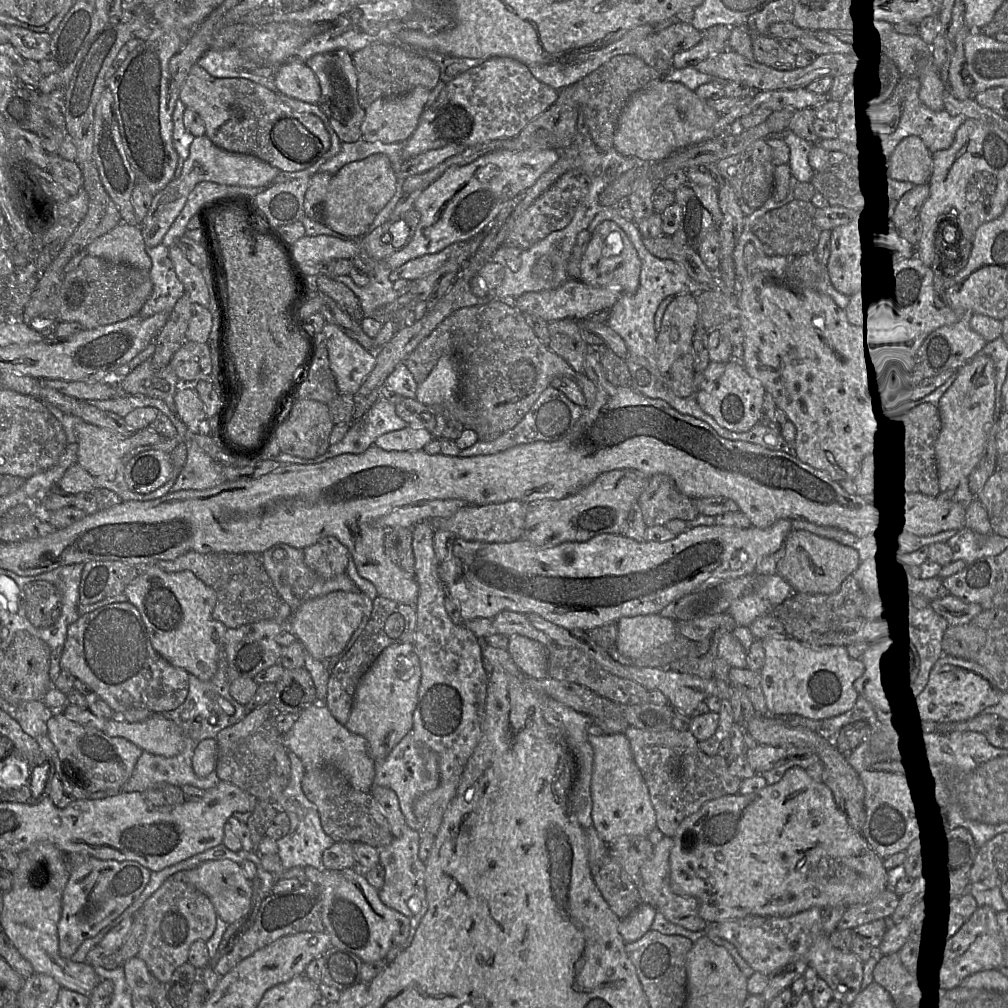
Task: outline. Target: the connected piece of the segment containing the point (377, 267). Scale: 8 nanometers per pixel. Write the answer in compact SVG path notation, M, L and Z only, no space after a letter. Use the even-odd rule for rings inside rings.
M383 261L369 263L368 278L366 286L358 286L347 275L331 277L353 291L360 302L364 317L373 317L378 314L380 307L396 300L400 295L408 291L408 286L401 292L394 290L393 282L389 279L391 270Z

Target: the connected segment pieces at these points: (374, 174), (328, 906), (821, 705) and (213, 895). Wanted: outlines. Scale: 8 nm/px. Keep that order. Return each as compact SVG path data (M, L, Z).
M373 154L344 165L332 175L323 206L322 222L347 238L362 238L400 183L388 156Z
M305 866L306 880L314 883L321 894L321 918L331 945L357 955L363 962L384 959L389 950L406 941L410 921L402 913L386 906L380 899L379 890L366 879L358 868L333 870Z
M787 635L764 638L762 643L765 650L765 661L760 670L761 688L771 716L799 715L823 721L843 714L854 706L858 693L853 687L853 682L862 672L862 662L860 659L851 658L846 647L812 647Z
M210 860L190 870L179 872L179 877L186 877L185 883L190 883L203 892L212 902L216 914L228 924L244 918L251 910L253 884L242 867L232 860Z

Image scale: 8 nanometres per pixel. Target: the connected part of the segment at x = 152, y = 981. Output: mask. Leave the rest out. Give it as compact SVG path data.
M137 956L132 957L129 960L127 960L126 962L124 962L122 967L124 969L126 982L131 989L132 997L149 998L152 1001L152 998L154 996L154 992L159 987L159 985L160 984L167 984L167 983L161 983L156 977L154 977L152 975L152 973L149 971L149 969L147 968L147 965L145 964L145 962Z

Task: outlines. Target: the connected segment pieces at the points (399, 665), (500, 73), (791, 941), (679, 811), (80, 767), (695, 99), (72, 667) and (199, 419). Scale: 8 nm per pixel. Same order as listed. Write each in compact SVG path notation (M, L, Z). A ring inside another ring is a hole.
M397 643L385 648L360 679L345 726L367 740L369 754L375 762L385 759L412 730L420 684L420 661L413 643Z
M493 57L456 76L441 90L436 100L420 116L413 134L403 143L403 159L448 145L466 147L517 136L533 119L556 103L559 91L540 82L526 65L508 57Z
M813 907L790 917L749 915L741 919L709 923L709 925L719 937L737 948L754 971L769 976L793 961L806 960L808 966L815 969L818 977L826 982L832 997L850 1005L861 991L863 962L851 951L843 952L831 944L829 935L822 930L822 910Z
M630 726L624 735L629 740L634 761L647 784L656 814L656 827L664 836L673 837L680 823L706 802L739 793L742 780L730 773L727 758L705 754L689 730L671 728L651 732Z
M55 711L47 722L47 735L54 744L59 759L65 764L77 785L90 793L122 792L123 785L132 776L143 750L123 737L112 737L102 730L69 720L61 711Z
M660 79L635 92L619 117L613 149L639 162L657 162L713 136L719 114L685 85Z
M129 601L105 605L70 624L60 666L86 683L118 716L130 709L148 709L153 713L174 710L184 703L189 693L189 673L173 666L153 649L140 613Z
M182 384L174 395L175 413L191 434L203 431L206 419L204 404L199 398L194 384Z

